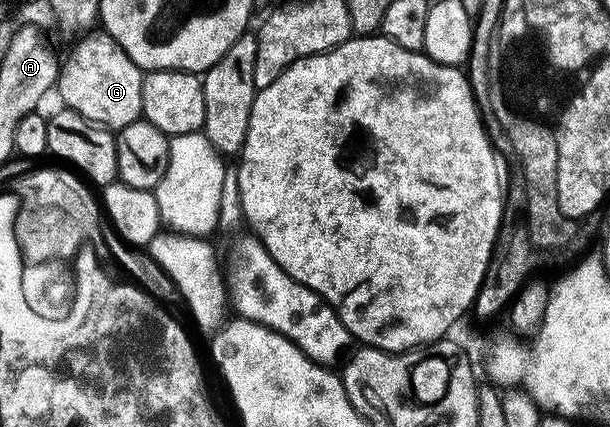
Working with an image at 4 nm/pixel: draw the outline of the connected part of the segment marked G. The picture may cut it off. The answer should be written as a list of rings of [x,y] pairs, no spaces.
[[[91,31],[80,36],[78,38],[80,41],[72,47],[67,61],[65,57],[59,70],[57,93],[59,89],[59,97],[63,100],[62,104],[66,108],[77,111],[77,115],[112,131],[118,131],[143,117],[143,79],[145,73],[137,63],[133,63],[133,59],[129,59],[127,52],[107,32],[95,32]]]

